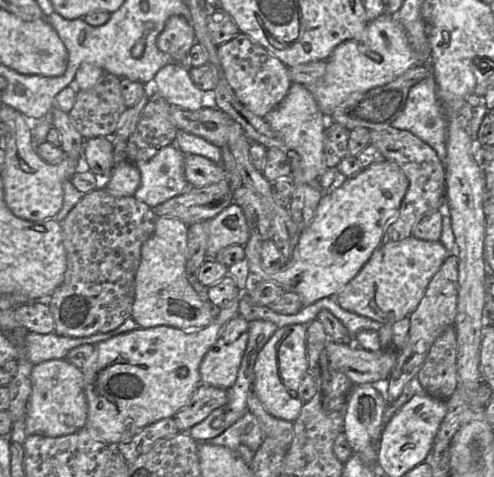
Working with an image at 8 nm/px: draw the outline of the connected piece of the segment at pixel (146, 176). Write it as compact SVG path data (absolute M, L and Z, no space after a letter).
M167 145L149 161L136 165L141 183L133 197L154 208L192 187L185 177L184 159L180 149Z

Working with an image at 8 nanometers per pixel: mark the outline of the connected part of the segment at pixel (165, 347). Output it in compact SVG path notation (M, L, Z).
M240 297L235 298L230 302L230 304L227 304L224 308L216 309L216 315L213 321L204 328L193 329L193 330L182 330L166 325L160 325L153 328L139 327L138 329L116 335L114 337L111 337L110 339L101 341L96 345L94 345L95 353L93 354L90 360L90 365L82 369L82 372L84 374L84 392L88 404L87 422L84 428L87 428L89 430L93 438L98 439L108 444L110 447L115 448L123 440L132 438L132 436L142 428L154 422L157 422L161 419L175 417L177 412L188 404L192 395L201 384L201 375L199 370L201 362L205 357L205 355L208 353L208 351L216 343L220 332L224 329L226 324L232 318L239 315L239 301Z

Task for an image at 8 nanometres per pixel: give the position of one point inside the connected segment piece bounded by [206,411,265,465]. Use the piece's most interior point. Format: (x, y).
(244, 437)

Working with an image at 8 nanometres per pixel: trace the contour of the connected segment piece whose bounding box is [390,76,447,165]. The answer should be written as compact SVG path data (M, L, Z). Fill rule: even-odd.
M433 76L410 88L404 109L390 126L409 131L422 139L435 150L445 165L447 117L437 96Z

